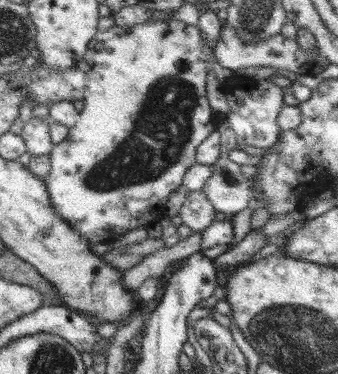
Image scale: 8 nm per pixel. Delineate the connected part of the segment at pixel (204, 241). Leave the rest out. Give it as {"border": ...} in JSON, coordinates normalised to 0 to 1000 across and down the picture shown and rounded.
{"border":[[[636,588],[595,620],[595,660],[589,674],[615,693],[639,693],[686,666],[675,663],[686,636],[689,596],[669,588]]]}

